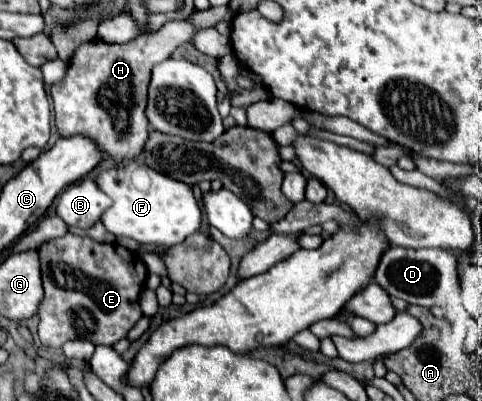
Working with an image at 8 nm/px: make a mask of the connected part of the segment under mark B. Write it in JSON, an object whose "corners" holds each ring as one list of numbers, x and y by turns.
{"corners":[[84,178,64,188,56,198,56,216,60,216,68,226,90,228,100,220,108,204,108,196,104,196,96,182,92,178]]}

